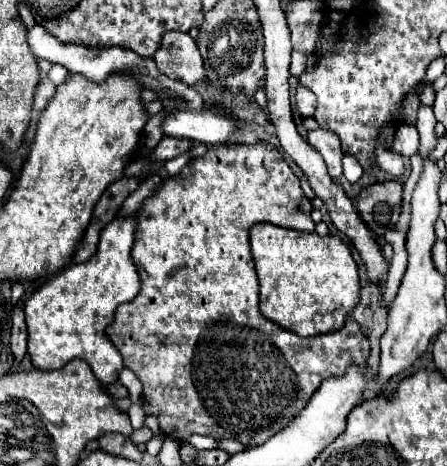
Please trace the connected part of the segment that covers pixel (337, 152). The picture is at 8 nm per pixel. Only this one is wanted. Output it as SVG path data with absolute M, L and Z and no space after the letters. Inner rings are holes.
M315 129L315 131L309 131L307 141L323 155L323 159L327 163L327 169L329 169L329 175L333 179L337 179L343 171L341 169L343 151L341 151L339 137L333 131L327 131L327 129Z

